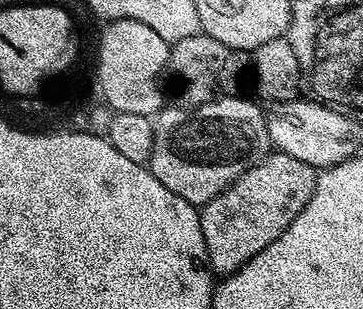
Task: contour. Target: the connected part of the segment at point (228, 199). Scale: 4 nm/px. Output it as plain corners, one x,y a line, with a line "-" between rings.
274,151
244,175
237,177
223,193
216,195
216,199
201,206
200,227
204,231
204,247
211,270
218,275
232,274
240,267
244,267
244,263
260,255
260,251
264,251
268,243
276,243
276,239
280,239
280,235
284,235
284,231
288,231
290,224
302,214
304,207
308,207
318,186
319,176
319,170
313,165
300,159
292,159
292,155
287,153

